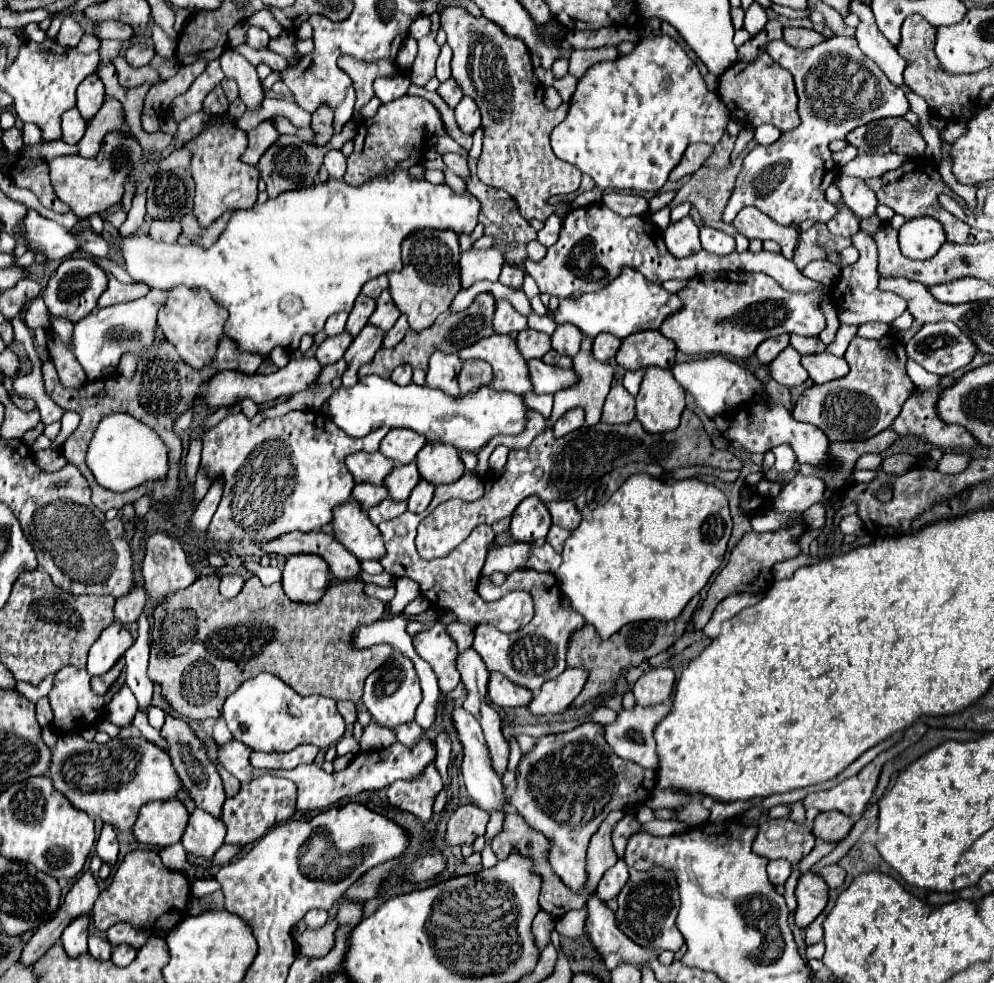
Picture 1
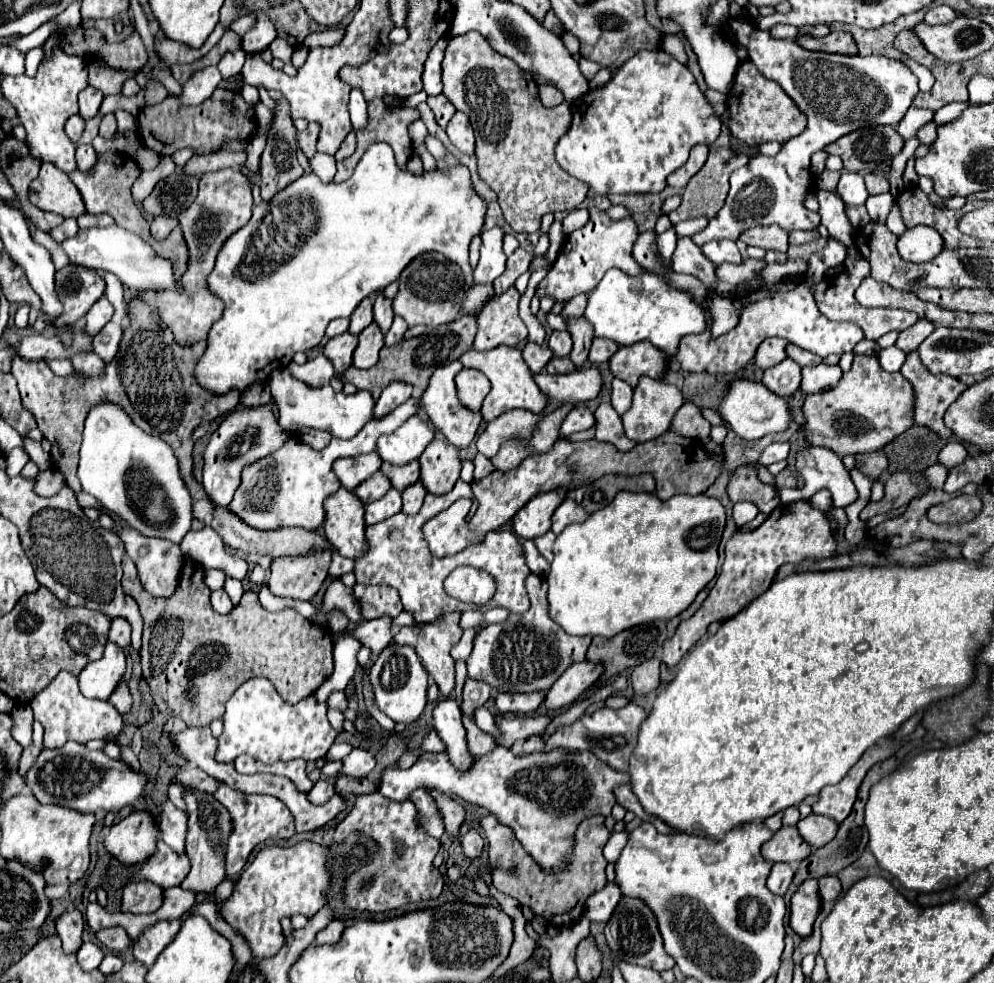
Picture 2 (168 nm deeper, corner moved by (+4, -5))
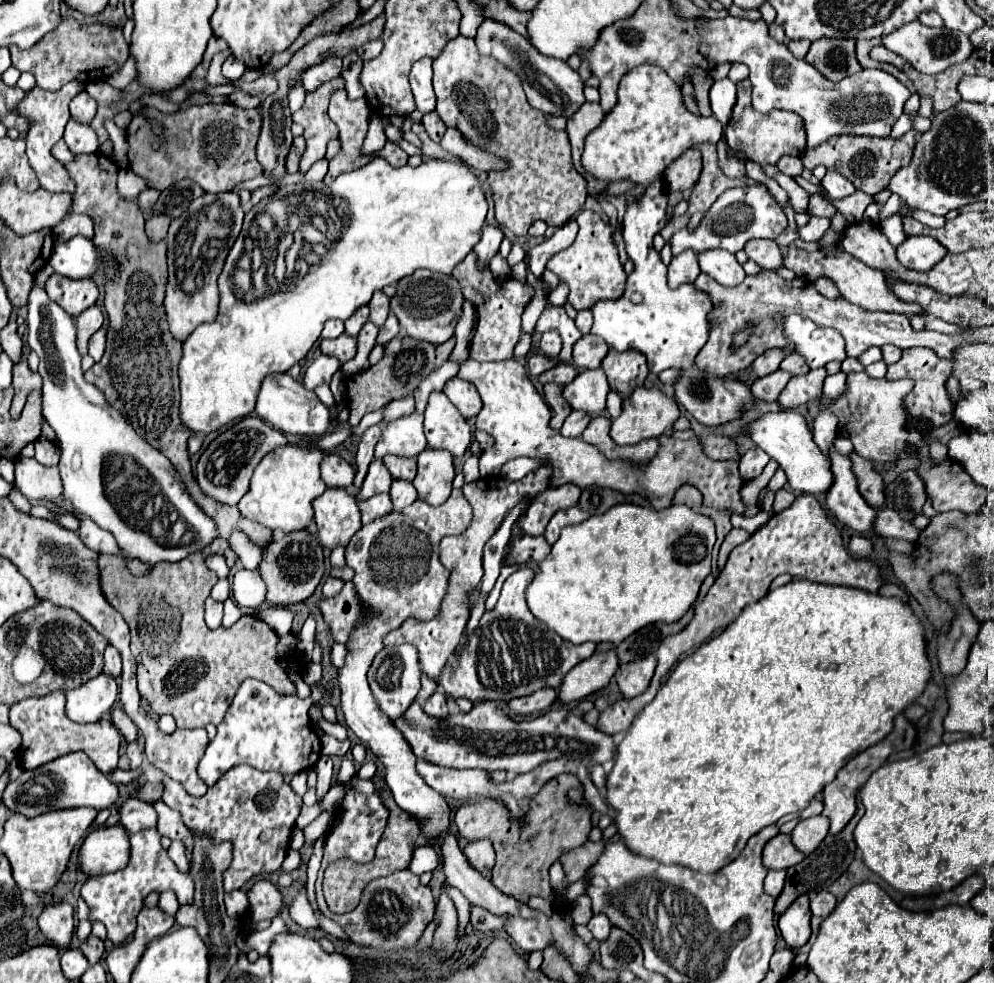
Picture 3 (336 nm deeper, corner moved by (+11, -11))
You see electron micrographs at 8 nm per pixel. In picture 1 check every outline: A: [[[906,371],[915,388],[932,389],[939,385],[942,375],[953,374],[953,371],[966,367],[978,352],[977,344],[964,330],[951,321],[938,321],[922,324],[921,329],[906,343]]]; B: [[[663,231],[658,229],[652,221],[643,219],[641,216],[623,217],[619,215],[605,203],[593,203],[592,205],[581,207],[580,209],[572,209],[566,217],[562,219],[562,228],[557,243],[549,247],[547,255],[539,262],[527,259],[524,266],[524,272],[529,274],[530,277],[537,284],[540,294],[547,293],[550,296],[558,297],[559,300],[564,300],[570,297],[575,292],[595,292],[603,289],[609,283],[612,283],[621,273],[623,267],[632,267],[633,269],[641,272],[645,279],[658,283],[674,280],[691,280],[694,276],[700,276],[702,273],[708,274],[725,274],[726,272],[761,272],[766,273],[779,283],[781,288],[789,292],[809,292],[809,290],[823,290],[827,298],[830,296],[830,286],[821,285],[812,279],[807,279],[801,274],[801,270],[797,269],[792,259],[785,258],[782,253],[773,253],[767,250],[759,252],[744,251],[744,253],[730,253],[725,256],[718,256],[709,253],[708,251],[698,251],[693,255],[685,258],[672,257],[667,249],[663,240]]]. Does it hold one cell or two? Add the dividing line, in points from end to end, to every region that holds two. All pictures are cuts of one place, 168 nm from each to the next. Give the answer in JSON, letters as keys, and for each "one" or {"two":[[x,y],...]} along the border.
{"A":{"two":[[908,357],[914,359],[929,372],[940,376]]},"B":"one"}

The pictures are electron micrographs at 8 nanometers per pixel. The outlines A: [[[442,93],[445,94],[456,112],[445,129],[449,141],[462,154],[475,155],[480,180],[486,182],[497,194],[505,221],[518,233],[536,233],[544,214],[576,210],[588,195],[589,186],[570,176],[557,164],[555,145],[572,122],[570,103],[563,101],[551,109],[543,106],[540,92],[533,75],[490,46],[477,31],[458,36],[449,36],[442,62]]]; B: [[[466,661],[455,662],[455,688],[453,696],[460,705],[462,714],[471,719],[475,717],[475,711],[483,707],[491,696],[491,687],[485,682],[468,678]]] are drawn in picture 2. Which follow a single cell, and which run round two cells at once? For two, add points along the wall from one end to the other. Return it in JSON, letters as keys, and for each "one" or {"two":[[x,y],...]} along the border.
{"A":{"two":[[456,111],[460,110],[468,118],[475,139],[474,154]]},"B":{"two":[[467,676],[462,684],[460,705]]}}

